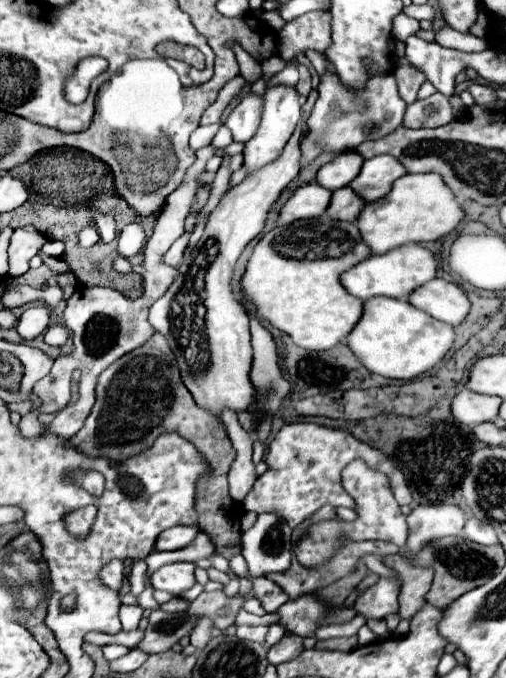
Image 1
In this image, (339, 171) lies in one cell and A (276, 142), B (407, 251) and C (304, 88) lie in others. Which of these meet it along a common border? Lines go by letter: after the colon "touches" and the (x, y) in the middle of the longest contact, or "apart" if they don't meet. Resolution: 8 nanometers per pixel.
A: apart
B: apart
C: apart

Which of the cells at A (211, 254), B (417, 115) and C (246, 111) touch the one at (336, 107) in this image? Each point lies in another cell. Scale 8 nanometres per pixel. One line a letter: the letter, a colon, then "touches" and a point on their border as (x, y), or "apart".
A: touches (301, 144)
B: touches (405, 113)
C: apart

